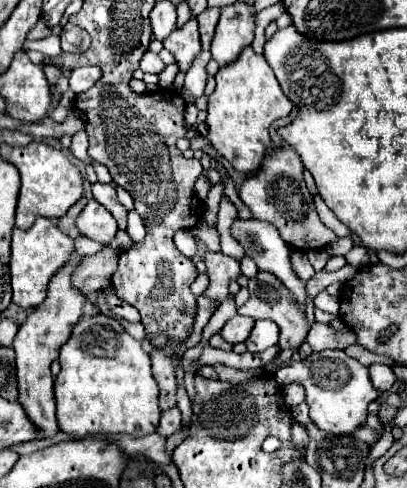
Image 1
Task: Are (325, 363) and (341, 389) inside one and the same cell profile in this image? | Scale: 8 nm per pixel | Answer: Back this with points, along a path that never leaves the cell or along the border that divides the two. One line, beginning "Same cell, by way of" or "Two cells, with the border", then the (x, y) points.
Same cell, by way of (324, 381)

